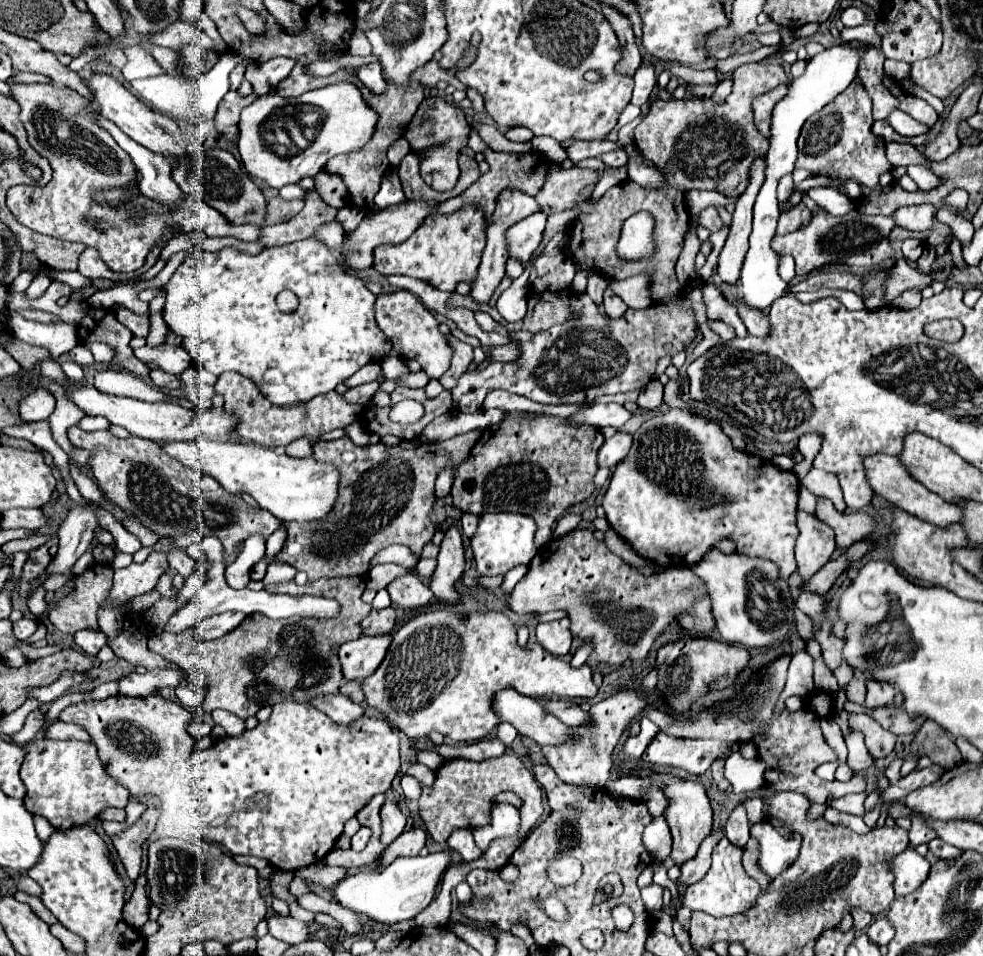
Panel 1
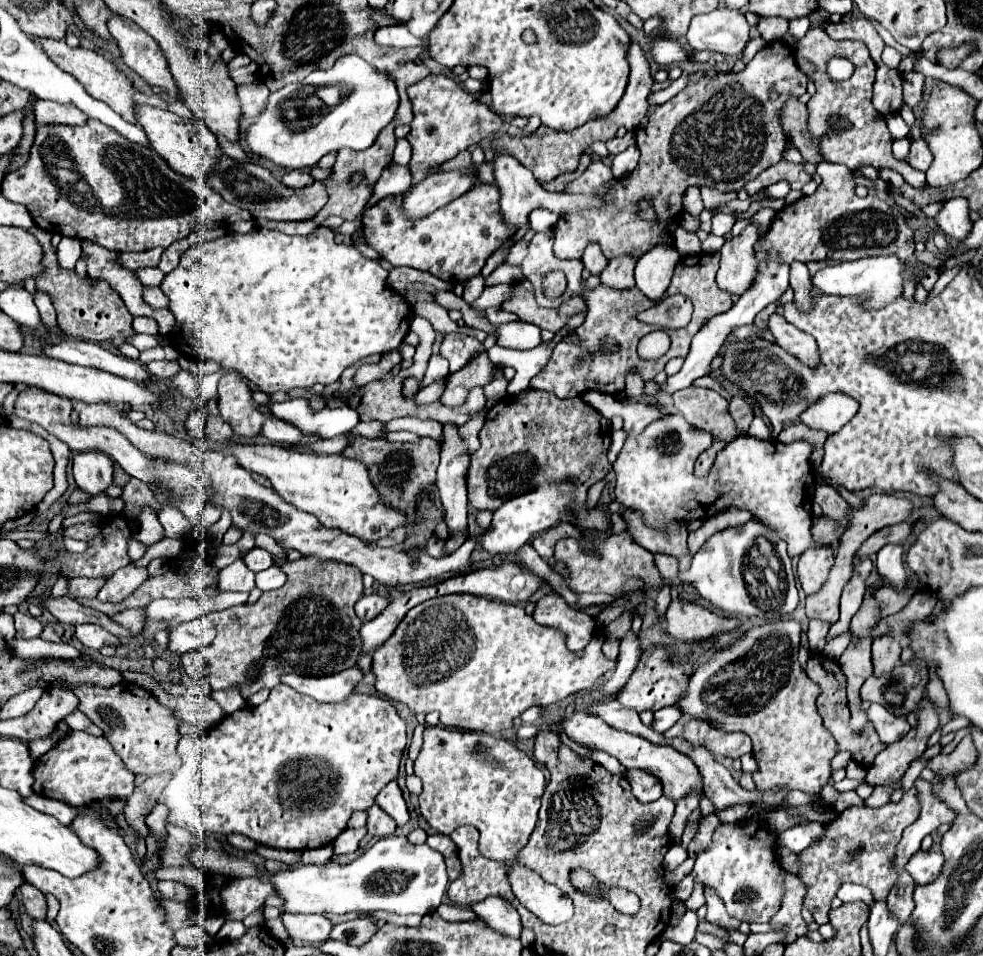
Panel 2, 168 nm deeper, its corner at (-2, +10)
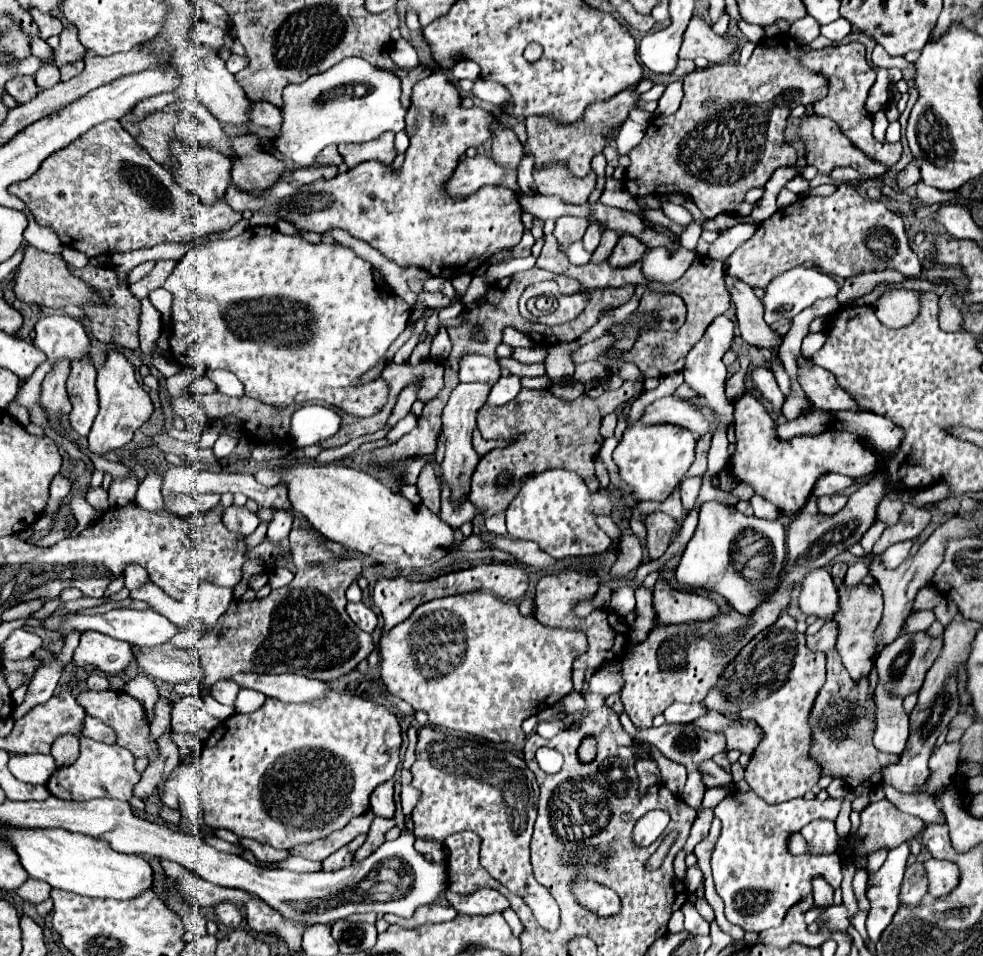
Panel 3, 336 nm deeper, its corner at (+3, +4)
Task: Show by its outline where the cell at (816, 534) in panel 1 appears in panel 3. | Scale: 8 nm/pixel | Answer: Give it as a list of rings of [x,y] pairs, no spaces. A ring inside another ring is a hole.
[[[816,568],[802,578],[798,602],[804,614],[816,614],[822,620],[834,618],[838,610],[838,592],[826,568]]]

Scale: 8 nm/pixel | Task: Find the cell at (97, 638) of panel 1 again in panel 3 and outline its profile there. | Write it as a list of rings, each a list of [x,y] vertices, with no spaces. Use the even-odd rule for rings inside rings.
[[[88,630],[82,634],[80,644],[74,650],[72,662],[76,666],[92,664],[98,670],[102,670],[104,674],[112,676],[112,674],[122,672],[132,658],[134,656],[132,656],[128,642],[116,640],[116,638],[102,634],[102,632]]]

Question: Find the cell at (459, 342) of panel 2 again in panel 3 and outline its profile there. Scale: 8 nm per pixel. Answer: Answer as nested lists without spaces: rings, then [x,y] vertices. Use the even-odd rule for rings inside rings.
[[[464,354],[458,360],[458,376],[460,382],[486,382],[492,386],[500,378],[500,368],[498,362],[488,356]]]

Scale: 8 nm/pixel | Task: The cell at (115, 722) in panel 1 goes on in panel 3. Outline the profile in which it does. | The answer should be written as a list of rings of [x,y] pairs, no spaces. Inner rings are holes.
[[[106,690],[106,692],[80,692],[76,696],[76,702],[86,710],[86,714],[94,716],[94,718],[100,718],[104,724],[112,726],[114,732],[116,732],[116,744],[130,750],[134,758],[142,758],[146,756],[150,762],[152,760],[158,760],[160,756],[160,750],[158,750],[158,742],[150,736],[150,724],[146,720],[146,712],[144,712],[144,706],[128,696],[126,692],[122,690]]]

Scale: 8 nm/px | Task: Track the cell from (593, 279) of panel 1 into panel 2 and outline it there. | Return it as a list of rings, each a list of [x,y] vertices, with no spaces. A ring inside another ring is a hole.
[[[589,242],[589,246],[585,248],[585,254],[583,254],[583,264],[585,268],[591,272],[591,274],[601,274],[601,270],[607,266],[607,258],[603,256],[601,248],[597,242]]]

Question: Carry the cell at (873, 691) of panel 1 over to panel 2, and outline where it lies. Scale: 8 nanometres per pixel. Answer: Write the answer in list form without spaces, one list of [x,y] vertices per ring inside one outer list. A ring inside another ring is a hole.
[[[883,634],[873,638],[873,666],[875,666],[875,676],[881,676],[885,672],[891,672],[895,664],[899,662],[901,656],[901,644]]]

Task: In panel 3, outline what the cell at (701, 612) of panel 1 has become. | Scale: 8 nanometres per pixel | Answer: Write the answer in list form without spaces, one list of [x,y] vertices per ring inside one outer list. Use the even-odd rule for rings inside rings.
[[[656,510],[652,514],[648,514],[644,520],[646,526],[646,550],[648,550],[648,558],[660,558],[664,554],[664,550],[670,544],[670,538],[676,530],[676,520],[670,518],[668,514]]]

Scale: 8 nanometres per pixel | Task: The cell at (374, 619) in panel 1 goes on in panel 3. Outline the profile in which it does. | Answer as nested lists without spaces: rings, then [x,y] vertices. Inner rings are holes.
[[[348,602],[346,612],[348,612],[348,616],[354,620],[354,624],[356,624],[360,630],[364,630],[364,632],[368,632],[368,634],[374,632],[374,628],[376,628],[376,624],[378,624],[378,616],[374,614],[372,608],[368,608],[368,606],[362,604],[362,602],[358,602],[358,604]]]

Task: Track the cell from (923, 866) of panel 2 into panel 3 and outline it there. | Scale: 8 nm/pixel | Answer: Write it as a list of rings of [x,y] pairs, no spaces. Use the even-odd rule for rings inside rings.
[[[930,858],[924,862],[924,868],[928,874],[928,894],[932,894],[934,898],[946,896],[958,886],[960,870],[954,862]]]

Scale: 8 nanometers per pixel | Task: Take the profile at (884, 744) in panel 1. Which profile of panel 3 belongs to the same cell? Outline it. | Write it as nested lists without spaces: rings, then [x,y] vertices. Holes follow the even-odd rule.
[[[882,686],[874,692],[876,704],[876,730],[874,746],[882,752],[902,754],[908,738],[908,714],[902,708],[902,700],[896,700]]]

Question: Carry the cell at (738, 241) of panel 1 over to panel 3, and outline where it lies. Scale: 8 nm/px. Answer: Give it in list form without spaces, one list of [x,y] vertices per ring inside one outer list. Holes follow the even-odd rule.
[[[726,276],[726,290],[730,294],[732,304],[736,306],[736,320],[738,320],[738,328],[740,328],[740,336],[758,348],[778,348],[780,338],[776,332],[770,330],[770,326],[764,322],[762,314],[764,314],[764,306],[760,302],[760,298],[754,294],[754,290],[744,284],[738,278]]]

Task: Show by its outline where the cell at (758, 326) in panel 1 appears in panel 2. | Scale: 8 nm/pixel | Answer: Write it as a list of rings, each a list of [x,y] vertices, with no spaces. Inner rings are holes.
[[[771,314],[769,332],[777,338],[777,344],[781,348],[785,348],[785,352],[793,354],[799,362],[805,362],[805,366],[819,366],[821,364],[817,342],[809,334],[791,326],[783,316]]]

